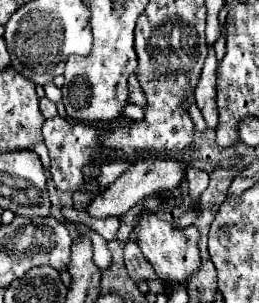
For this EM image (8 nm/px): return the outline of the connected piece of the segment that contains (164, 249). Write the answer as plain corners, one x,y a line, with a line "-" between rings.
146,211
138,219
134,233
136,233
136,241
138,241
144,257
150,261
156,275
160,279
168,281
170,285
188,285
190,277
200,269
200,265
202,265
200,249
198,249
200,231
194,225
190,225
186,229
176,229
172,223
166,223
162,219
158,219
156,215
152,215
150,211

